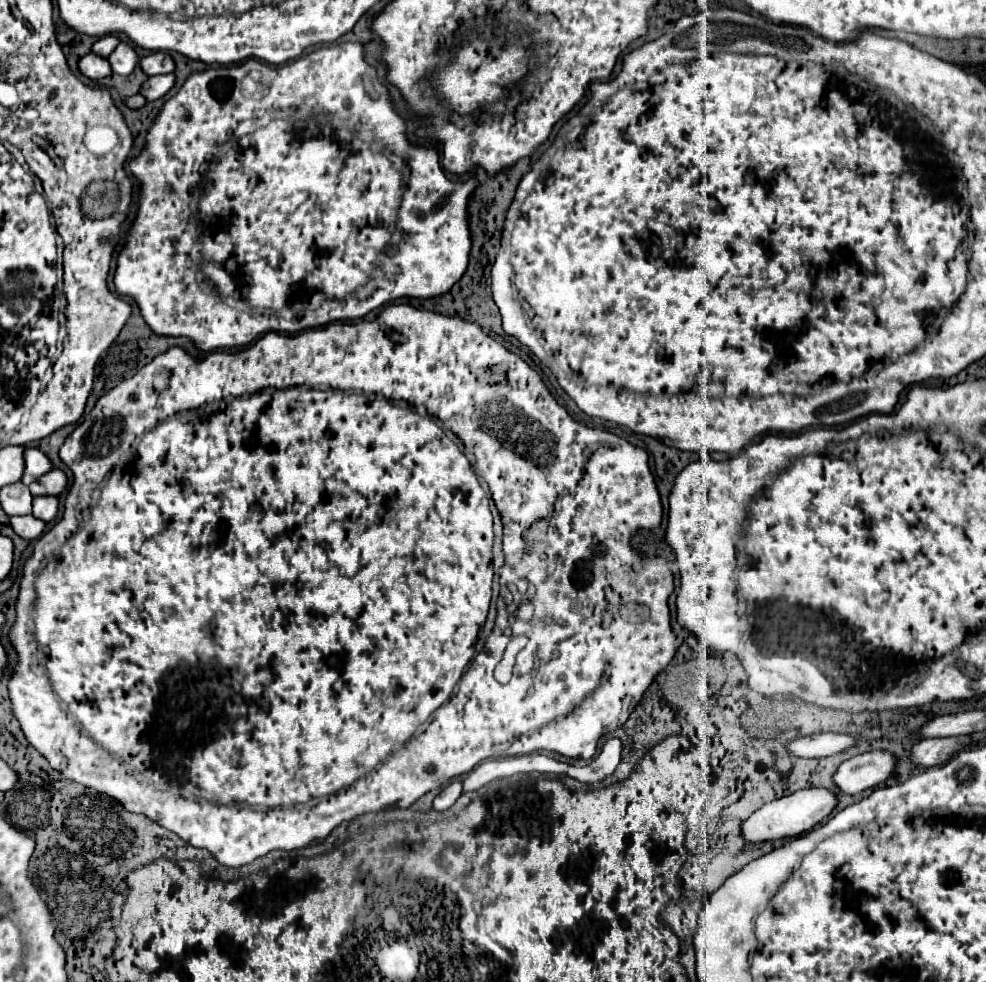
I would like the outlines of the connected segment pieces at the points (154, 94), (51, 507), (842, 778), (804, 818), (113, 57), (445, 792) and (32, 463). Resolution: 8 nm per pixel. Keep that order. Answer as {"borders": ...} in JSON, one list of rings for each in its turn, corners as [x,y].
{"borders":[[[[174,73],[148,77],[140,87],[140,95],[146,95],[146,101],[156,101],[164,97],[172,89],[172,85],[174,85]]],[[[34,497],[32,501],[32,515],[42,521],[52,521],[58,513],[58,499],[56,497]]],[[[872,751],[844,761],[832,775],[840,793],[858,795],[866,789],[874,789],[894,771],[896,757],[886,751]]],[[[802,789],[788,797],[774,799],[760,807],[750,819],[742,823],[742,837],[748,843],[764,843],[764,841],[776,841],[782,837],[798,837],[802,833],[812,831],[830,811],[836,807],[836,795],[828,789]]],[[[120,43],[108,57],[110,65],[112,65],[112,73],[116,75],[130,75],[134,71],[134,67],[138,65],[138,55],[134,53],[134,49],[128,43]]],[[[452,781],[446,789],[442,789],[442,791],[436,795],[432,807],[434,807],[436,811],[446,811],[448,807],[454,805],[454,801],[460,797],[460,793],[462,793],[462,783],[460,783],[460,781]]],[[[32,447],[24,449],[24,475],[22,475],[24,485],[30,485],[34,479],[38,479],[38,475],[44,475],[50,469],[52,469],[52,463],[42,451]]]]}

